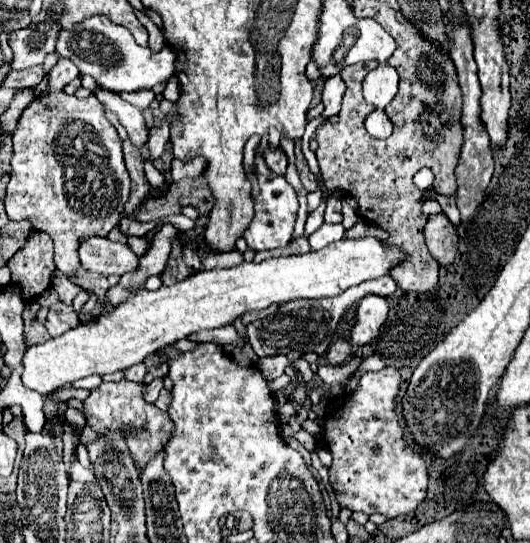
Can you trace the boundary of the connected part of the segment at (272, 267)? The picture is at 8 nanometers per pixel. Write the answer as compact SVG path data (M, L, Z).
M375 237L341 239L321 251L265 259L261 263L243 261L229 269L215 267L193 273L185 281L171 287L163 285L157 291L139 289L113 313L89 323L79 323L75 329L69 329L67 333L25 351L21 381L27 389L47 395L89 375L123 371L135 363L141 363L157 349L185 339L193 331L231 325L247 311L261 311L273 303L281 305L301 297L321 299L341 295L351 285L387 275L401 259L403 253L399 249L387 247Z

